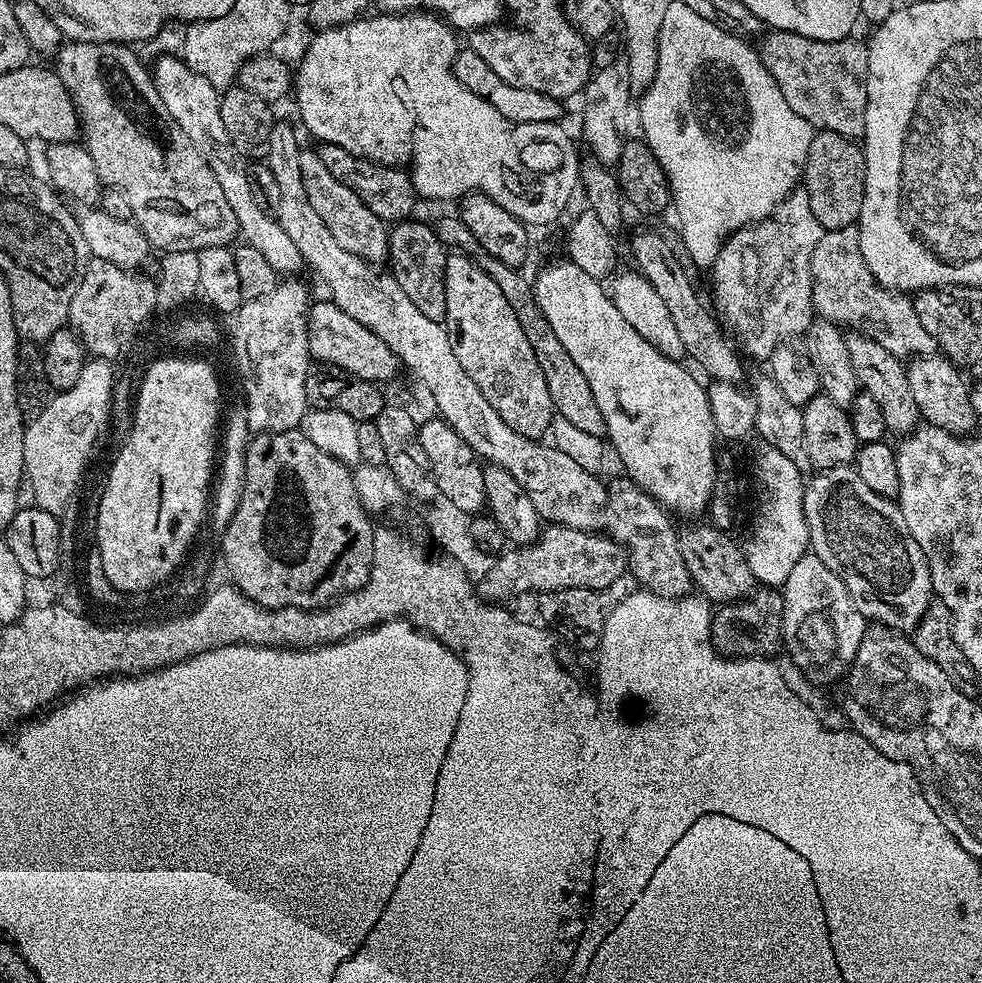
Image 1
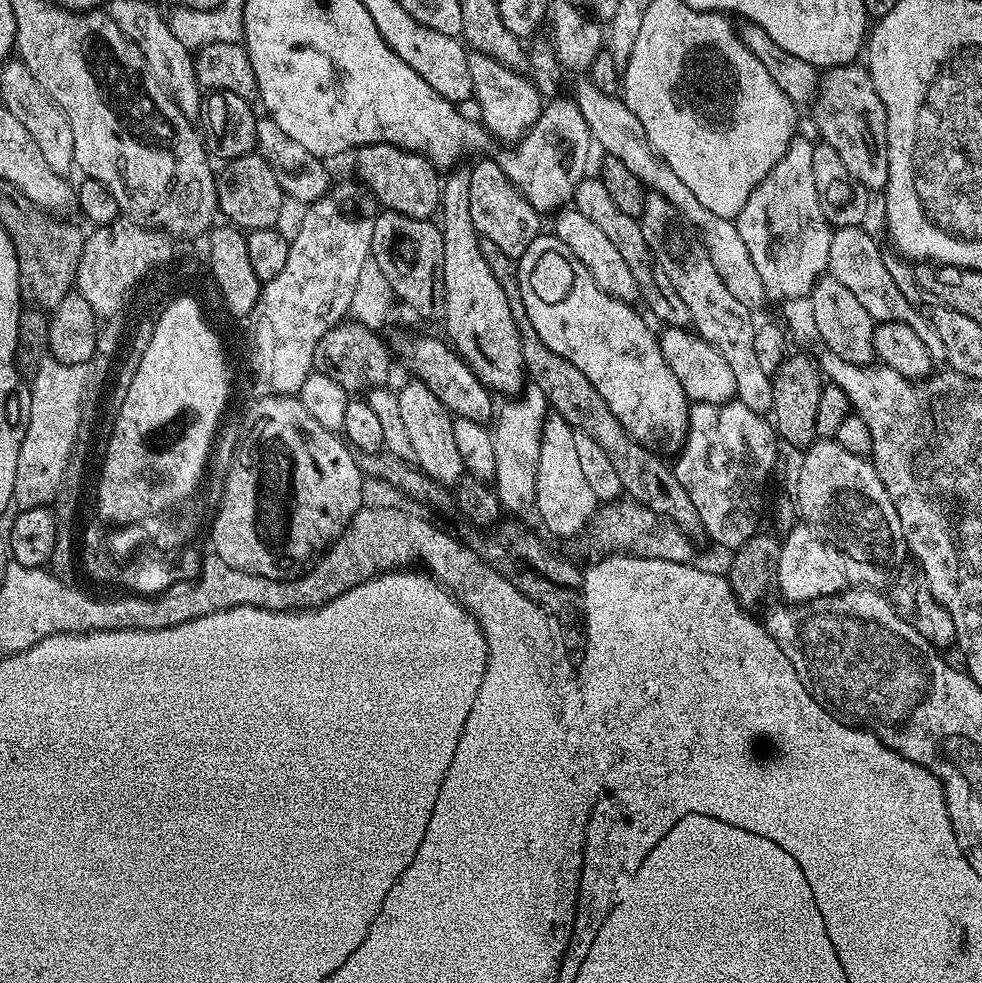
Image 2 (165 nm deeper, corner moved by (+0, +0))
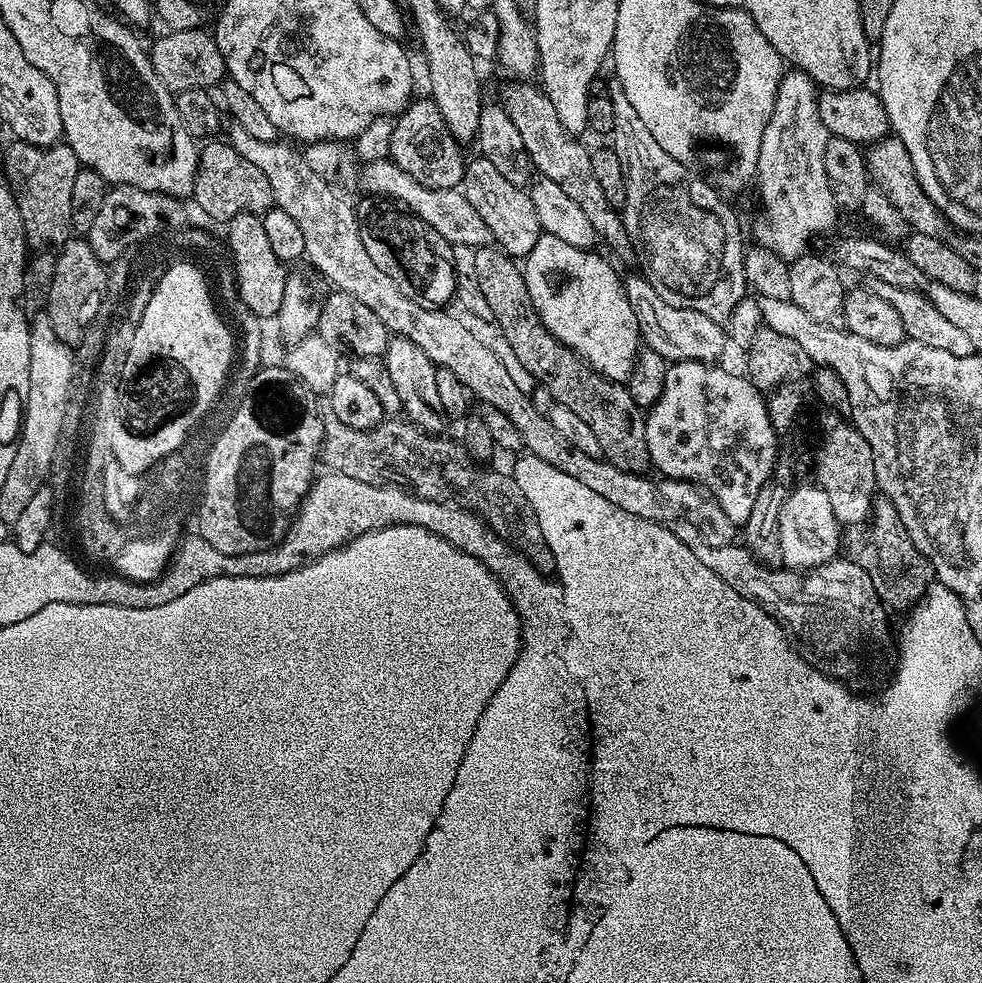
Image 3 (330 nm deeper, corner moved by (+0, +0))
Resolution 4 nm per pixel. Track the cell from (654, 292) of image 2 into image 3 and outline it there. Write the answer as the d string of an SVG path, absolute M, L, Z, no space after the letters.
M512 82L504 94L502 107L507 112L518 133L522 136L522 144L531 167L540 171L543 179L562 186L562 191L586 213L586 219L591 222L597 237L604 240L620 256L633 255L632 240L626 234L623 215L606 202L606 194L602 194L602 186L594 175L592 152L579 144L577 137L562 126L558 118L558 110L554 110L554 102L544 92L543 87L532 82Z

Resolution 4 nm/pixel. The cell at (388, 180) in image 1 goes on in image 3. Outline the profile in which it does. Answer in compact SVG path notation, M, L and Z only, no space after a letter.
M416 98L395 117L388 155L393 164L410 174L414 182L422 182L422 186L434 190L459 189L464 183L466 163L466 156L460 153L460 148L461 141L454 139L450 130L446 130L446 122L442 122L442 114L438 114L436 103L431 98Z

